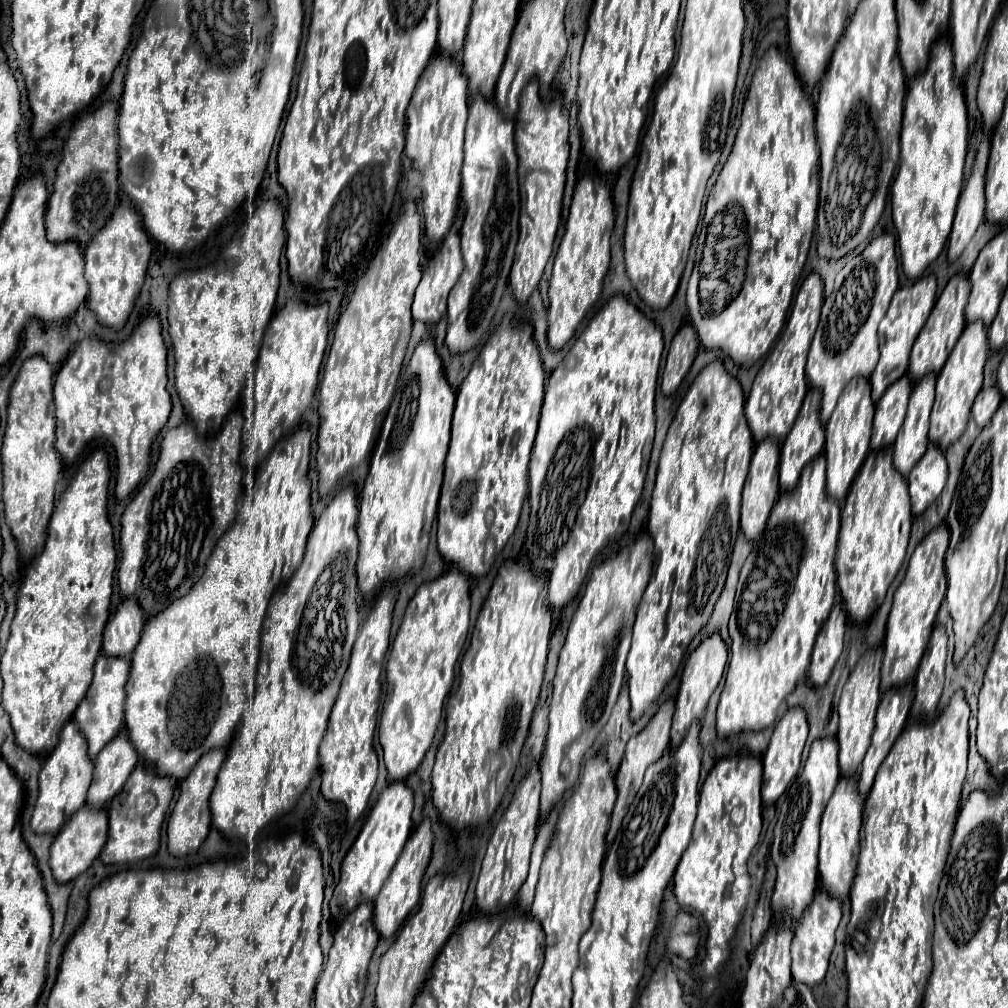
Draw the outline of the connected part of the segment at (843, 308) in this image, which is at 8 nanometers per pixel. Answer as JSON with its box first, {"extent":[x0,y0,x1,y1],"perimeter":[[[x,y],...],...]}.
{"extent":[807,235,899,425],"perimeter":[[[879,235],[875,237],[861,255],[857,255],[855,259],[851,259],[835,277],[835,287],[833,293],[829,297],[825,297],[823,309],[821,309],[821,321],[815,333],[815,339],[811,343],[809,349],[809,357],[807,357],[807,379],[811,383],[811,387],[817,387],[821,391],[821,423],[825,425],[837,405],[837,399],[841,395],[841,391],[845,389],[845,385],[853,379],[853,377],[869,377],[879,361],[879,337],[877,337],[877,327],[879,321],[885,317],[891,297],[899,287],[899,275],[897,275],[897,255],[895,255],[895,237],[893,235]]]}

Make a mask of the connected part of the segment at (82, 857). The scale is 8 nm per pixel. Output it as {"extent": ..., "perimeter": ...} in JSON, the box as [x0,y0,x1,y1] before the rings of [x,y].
{"extent":[49,805,107,885],"perimeter":[[[87,805],[81,807],[71,819],[67,819],[67,823],[63,825],[63,829],[59,831],[59,835],[55,837],[55,841],[51,845],[49,863],[51,863],[53,879],[61,885],[77,879],[97,859],[105,841],[107,841],[107,811],[103,811],[103,809],[93,811]]]}

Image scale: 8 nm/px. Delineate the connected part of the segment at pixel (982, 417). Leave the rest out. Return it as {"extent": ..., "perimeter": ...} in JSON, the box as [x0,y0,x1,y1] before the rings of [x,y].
{"extent":[971,387,1001,427],"perimeter":[[[997,387],[979,391],[979,395],[973,403],[973,411],[971,411],[971,415],[973,415],[973,419],[977,421],[979,427],[985,427],[991,421],[991,417],[997,411],[999,403],[1001,403],[1001,393],[999,393]]]}

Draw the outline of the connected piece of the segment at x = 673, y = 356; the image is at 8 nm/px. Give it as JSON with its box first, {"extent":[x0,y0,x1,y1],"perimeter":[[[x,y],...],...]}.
{"extent":[661,325,699,395],"perimeter":[[[691,325],[681,327],[679,333],[673,337],[673,343],[667,355],[667,365],[665,365],[665,373],[661,381],[663,395],[671,395],[677,391],[677,387],[681,385],[683,377],[687,375],[697,355],[697,349],[699,349],[699,339],[695,329]]]}

